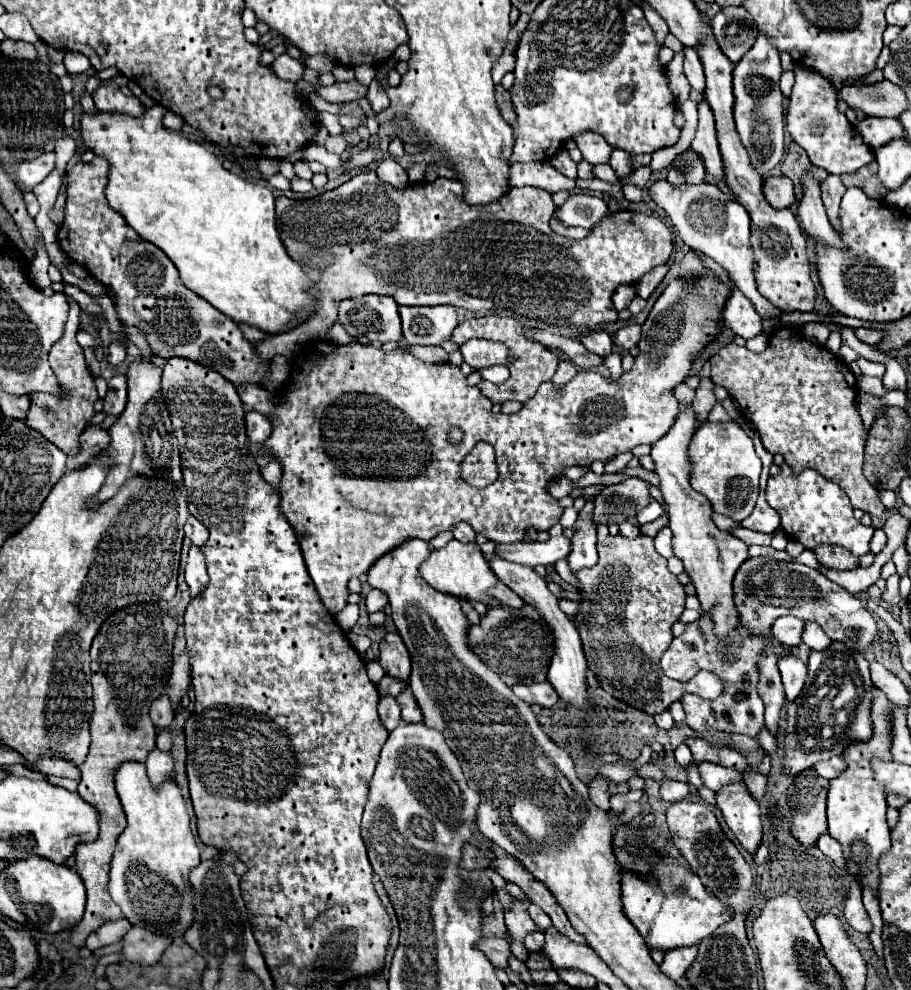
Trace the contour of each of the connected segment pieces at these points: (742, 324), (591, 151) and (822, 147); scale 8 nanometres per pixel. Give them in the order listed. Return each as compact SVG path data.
M734 289L726 301L724 323L734 331L734 335L744 339L752 339L762 333L762 317L738 289Z
M582 133L574 137L576 147L582 151L582 157L590 163L590 165L598 165L598 163L606 163L612 147L606 143L606 139L598 133Z
M796 67L796 85L790 95L788 113L786 113L786 129L792 139L808 153L810 161L816 167L826 169L828 173L854 173L856 169L874 161L874 151L866 147L862 137L856 133L852 123L844 113L838 111L838 91L826 81L818 71L808 67Z

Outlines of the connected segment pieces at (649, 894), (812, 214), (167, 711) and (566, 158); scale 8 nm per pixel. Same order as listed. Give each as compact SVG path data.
M656 857L656 867L650 879L634 873L622 873L622 905L630 923L640 931L646 945L660 951L670 951L686 945L696 945L724 921L730 921L730 907L710 895L696 873L678 865L670 857Z
M804 175L802 185L804 185L804 195L802 195L800 205L798 205L798 219L802 221L804 231L814 235L816 239L828 243L828 245L842 247L840 239L838 239L836 231L830 227L828 215L822 207L820 183L812 175Z
M160 695L152 707L150 707L150 719L152 723L158 727L158 729L164 729L172 723L174 719L174 711L172 711L172 705L170 705L170 699L166 695Z
M566 149L560 151L558 155L554 155L554 159L550 159L550 165L552 165L554 169L558 169L560 173L564 173L566 177L576 179L576 163L570 159L570 155L568 155Z

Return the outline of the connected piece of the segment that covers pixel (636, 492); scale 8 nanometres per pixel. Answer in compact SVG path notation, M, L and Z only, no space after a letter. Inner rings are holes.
M630 477L618 485L604 487L602 493L596 497L594 507L594 521L598 523L622 523L626 519L634 519L646 503L650 503L648 485L642 479Z

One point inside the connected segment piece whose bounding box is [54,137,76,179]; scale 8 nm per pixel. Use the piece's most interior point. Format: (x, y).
(65, 148)

